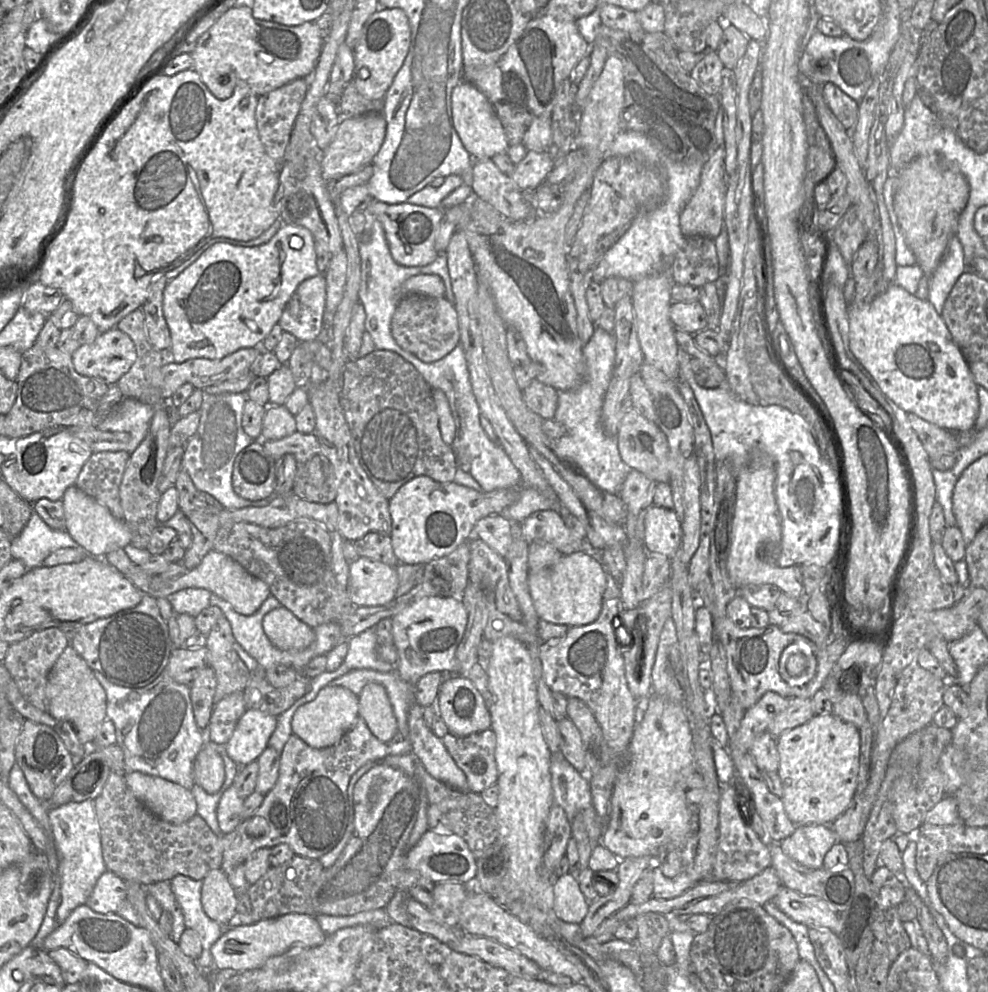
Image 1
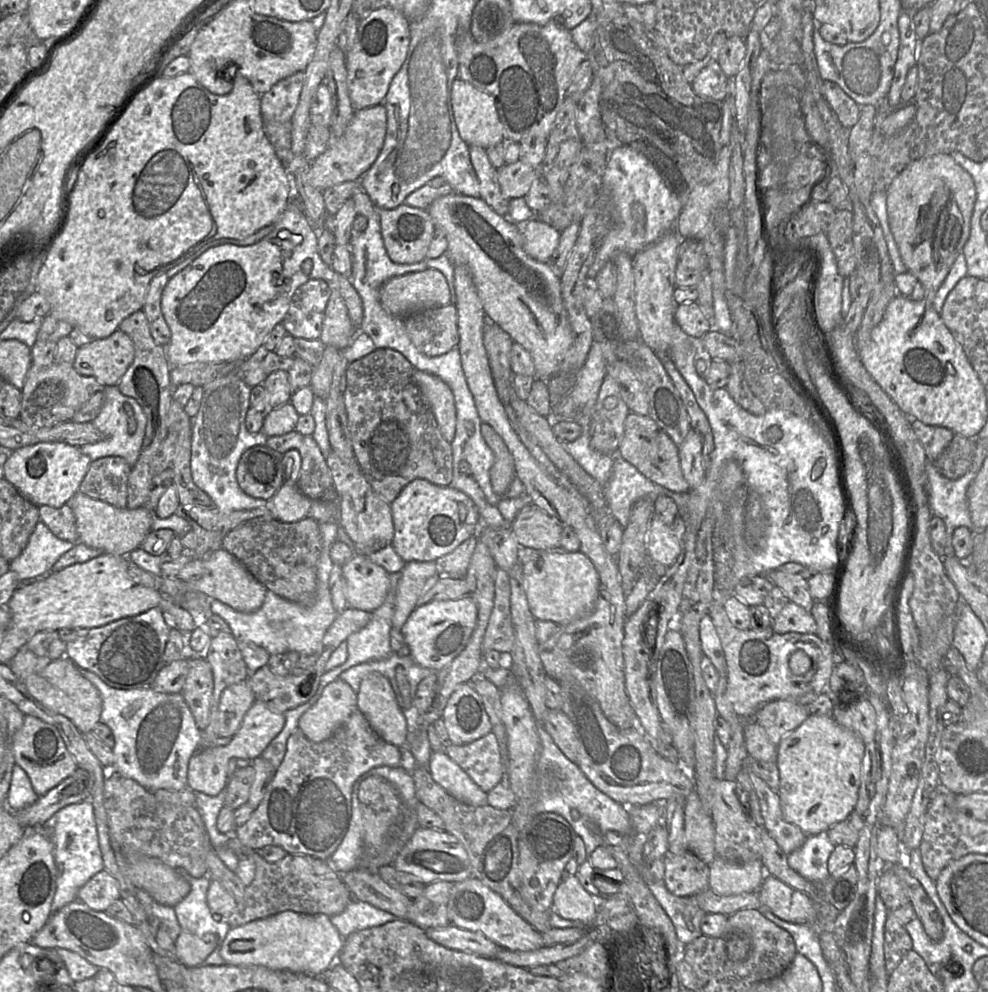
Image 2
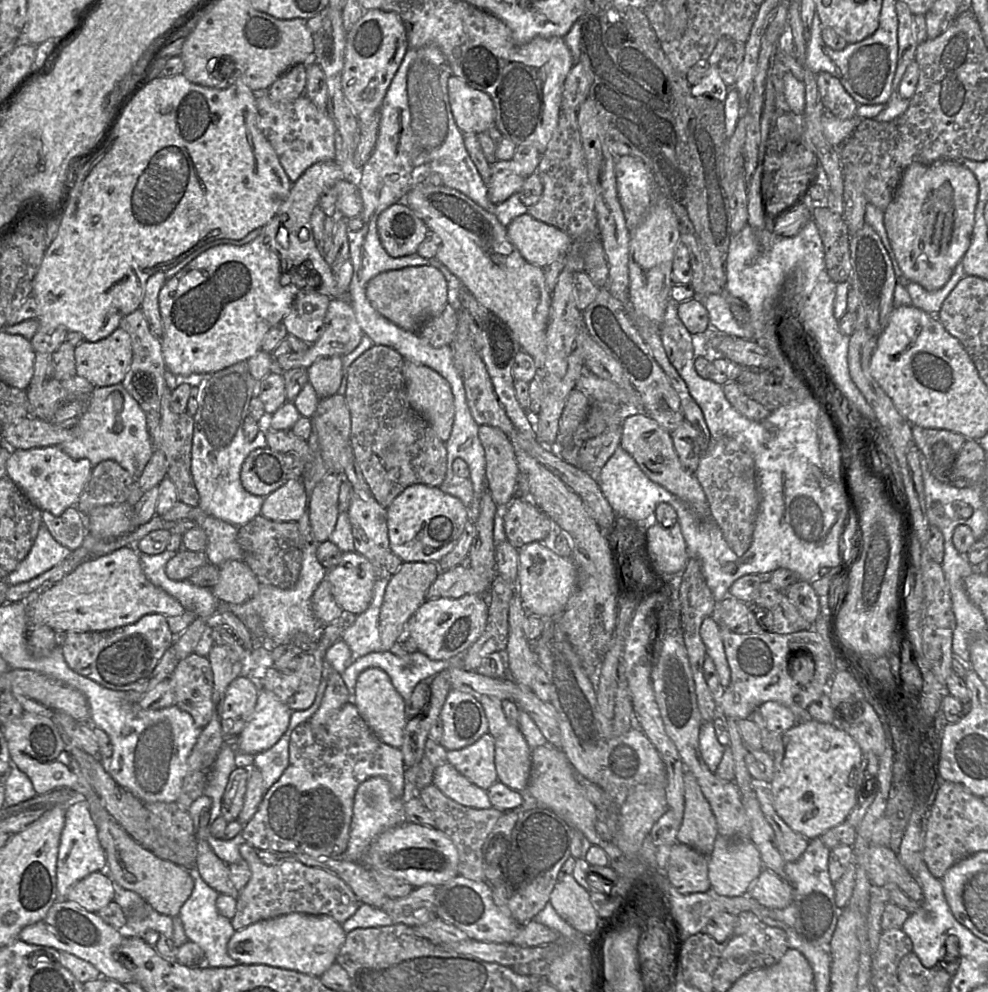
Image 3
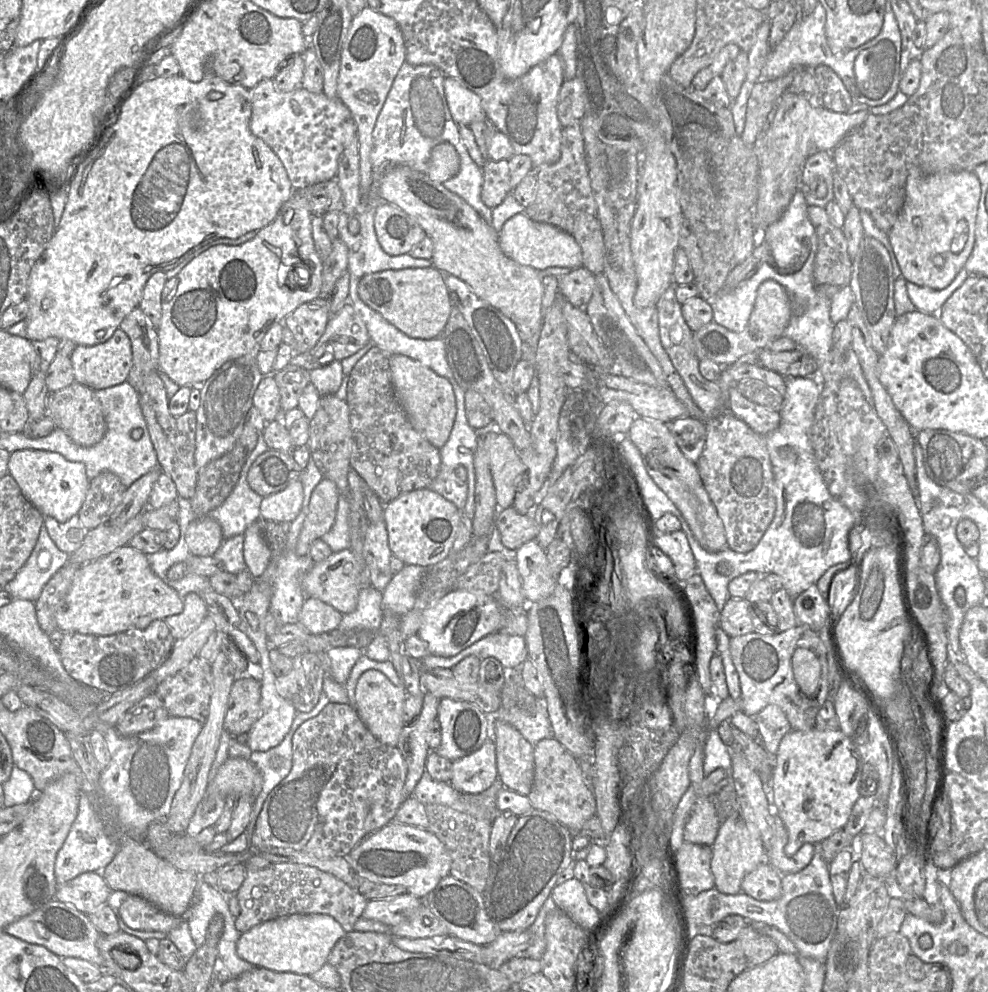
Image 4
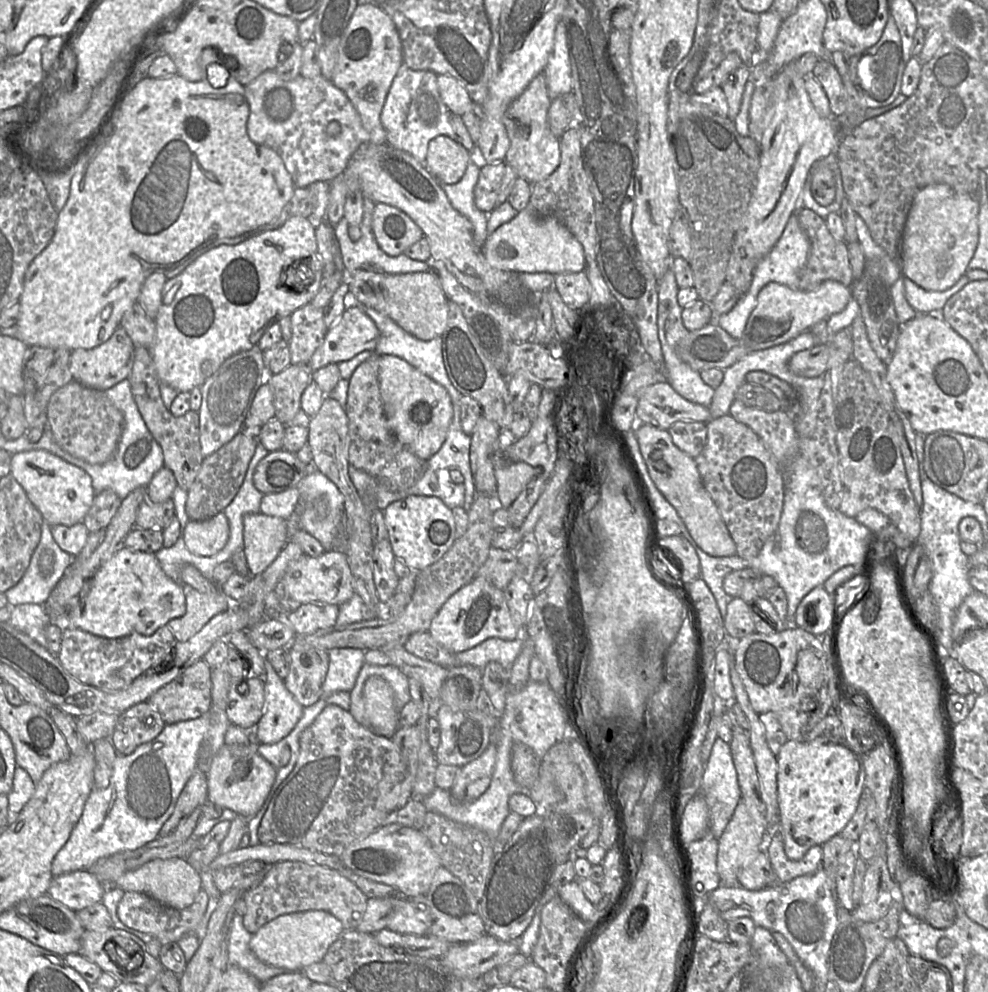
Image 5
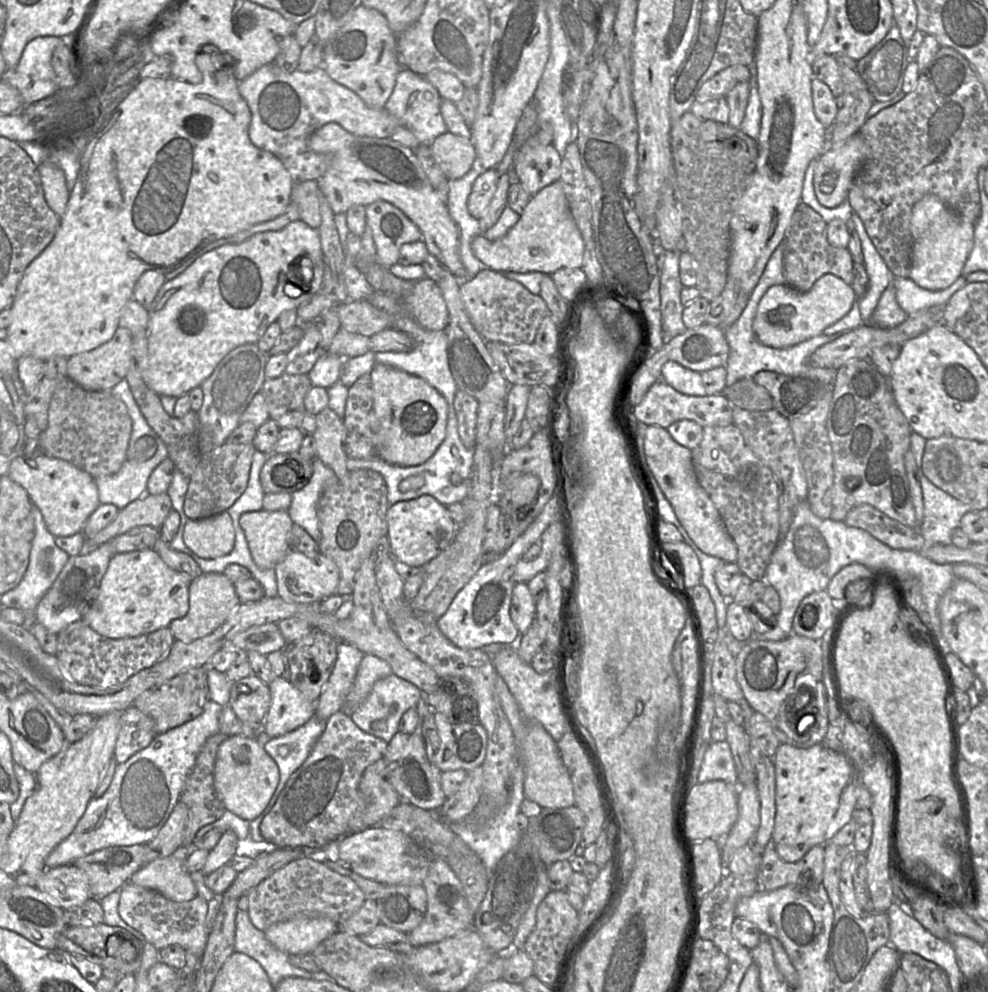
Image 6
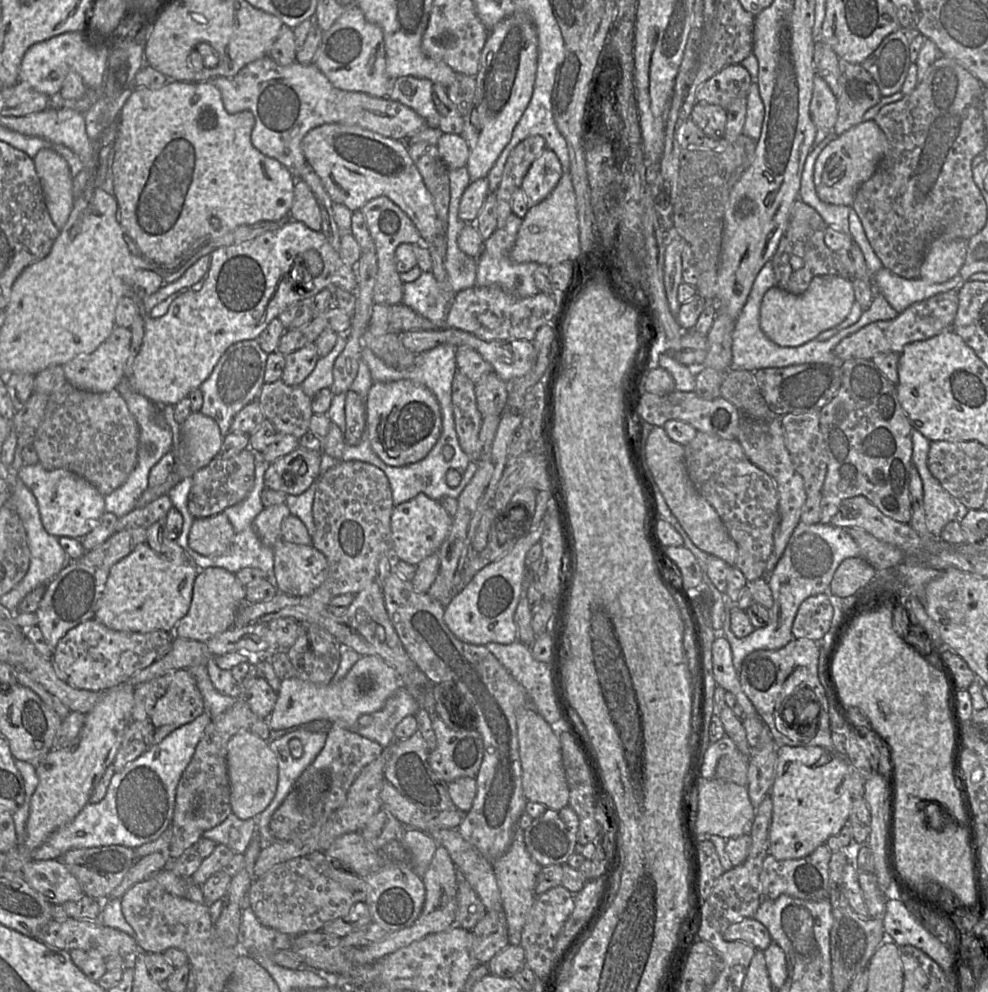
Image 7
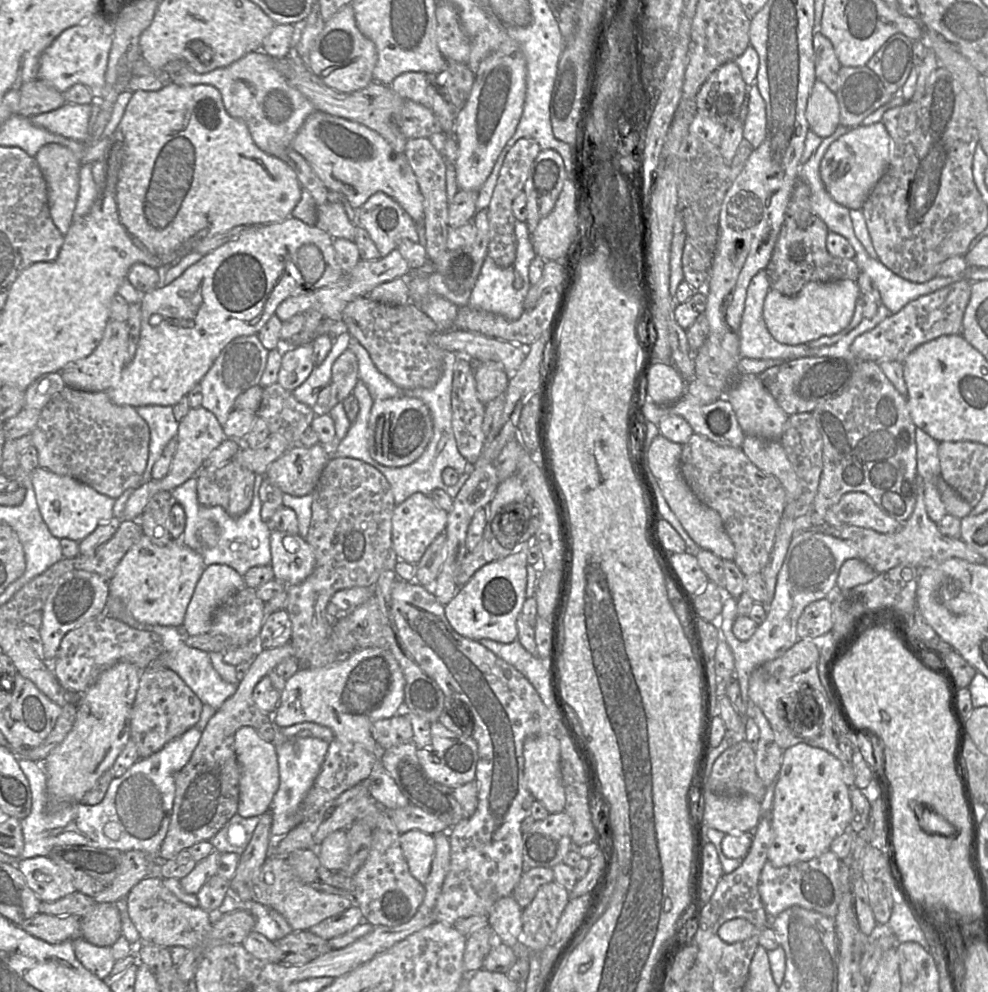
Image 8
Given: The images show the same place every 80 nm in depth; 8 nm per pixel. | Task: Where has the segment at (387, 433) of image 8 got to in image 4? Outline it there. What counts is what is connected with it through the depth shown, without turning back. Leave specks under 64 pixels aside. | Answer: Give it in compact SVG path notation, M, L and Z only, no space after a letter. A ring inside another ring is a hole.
M404 355L391 356L390 373L396 396L414 429L436 448L443 447L456 418L456 401L450 382Z

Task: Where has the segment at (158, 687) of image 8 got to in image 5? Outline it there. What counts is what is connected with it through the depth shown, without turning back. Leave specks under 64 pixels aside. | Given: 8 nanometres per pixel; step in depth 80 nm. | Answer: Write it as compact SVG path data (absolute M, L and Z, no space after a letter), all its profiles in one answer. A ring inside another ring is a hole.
M198 660L147 702L158 711L165 725L199 718L211 707L211 671L203 660Z

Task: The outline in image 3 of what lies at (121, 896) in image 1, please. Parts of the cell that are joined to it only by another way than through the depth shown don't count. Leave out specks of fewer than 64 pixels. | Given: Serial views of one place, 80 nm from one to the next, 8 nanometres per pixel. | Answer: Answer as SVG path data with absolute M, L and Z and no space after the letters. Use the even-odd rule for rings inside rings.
M97 871L74 883L68 889L66 900L96 913L114 900L116 888L105 871Z

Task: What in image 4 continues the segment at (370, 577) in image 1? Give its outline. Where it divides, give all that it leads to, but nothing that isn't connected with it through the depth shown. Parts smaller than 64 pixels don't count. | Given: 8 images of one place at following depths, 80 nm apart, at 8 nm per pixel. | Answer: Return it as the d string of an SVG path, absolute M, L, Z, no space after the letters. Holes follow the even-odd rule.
M350 549L333 552L325 560L312 564L303 576L302 588L306 597L317 598L342 614L349 614L356 609L361 590L360 564Z

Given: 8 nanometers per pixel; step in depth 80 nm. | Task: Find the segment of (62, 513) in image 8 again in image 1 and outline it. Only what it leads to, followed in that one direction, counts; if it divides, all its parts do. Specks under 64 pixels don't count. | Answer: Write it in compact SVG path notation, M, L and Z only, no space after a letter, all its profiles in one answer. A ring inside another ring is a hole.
M67 427L50 428L12 441L6 450L2 450L5 461L2 465L3 479L24 500L34 503L41 498L52 501L61 500L65 490L76 484L77 477L87 460L91 457L91 444L75 436Z

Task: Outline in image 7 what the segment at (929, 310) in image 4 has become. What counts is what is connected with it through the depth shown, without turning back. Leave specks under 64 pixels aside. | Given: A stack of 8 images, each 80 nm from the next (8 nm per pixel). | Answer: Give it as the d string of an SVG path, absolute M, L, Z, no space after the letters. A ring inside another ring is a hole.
M882 267L873 275L873 282L876 287L875 295L883 295L899 314L916 302L926 300L939 293L958 289L964 280L957 274L947 282L933 284L920 278L905 279Z

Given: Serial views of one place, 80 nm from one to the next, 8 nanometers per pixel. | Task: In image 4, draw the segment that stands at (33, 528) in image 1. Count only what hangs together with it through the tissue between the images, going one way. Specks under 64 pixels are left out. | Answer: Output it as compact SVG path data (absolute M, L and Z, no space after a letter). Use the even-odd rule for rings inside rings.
M42 525L39 537L29 558L17 572L15 577L9 581L4 589L14 598L14 600L29 600L35 602L48 581L67 564L69 555L61 551L50 538L45 525Z

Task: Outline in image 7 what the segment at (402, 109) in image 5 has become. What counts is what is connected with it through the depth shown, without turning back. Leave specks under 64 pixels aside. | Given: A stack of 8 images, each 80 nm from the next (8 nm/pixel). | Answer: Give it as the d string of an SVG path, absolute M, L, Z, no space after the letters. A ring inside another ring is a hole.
M413 76L399 77L388 99L397 101L422 117L428 128L439 128L439 114L432 99L433 83Z

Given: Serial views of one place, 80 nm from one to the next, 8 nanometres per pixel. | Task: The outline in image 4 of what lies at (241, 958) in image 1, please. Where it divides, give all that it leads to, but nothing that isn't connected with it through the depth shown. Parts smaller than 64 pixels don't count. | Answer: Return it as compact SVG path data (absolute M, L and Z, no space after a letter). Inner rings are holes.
M292 914L263 922L241 933L236 952L254 967L311 976L327 963L332 948L345 934L346 931L330 915Z

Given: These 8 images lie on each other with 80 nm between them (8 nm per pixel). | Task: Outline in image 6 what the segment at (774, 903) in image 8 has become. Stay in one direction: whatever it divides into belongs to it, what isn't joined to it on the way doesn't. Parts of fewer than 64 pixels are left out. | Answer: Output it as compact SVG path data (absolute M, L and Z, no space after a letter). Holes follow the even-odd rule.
M772 839L763 850L757 883L761 890L773 891L785 886L809 890L823 882L825 845L816 845L798 862L786 862L778 855Z

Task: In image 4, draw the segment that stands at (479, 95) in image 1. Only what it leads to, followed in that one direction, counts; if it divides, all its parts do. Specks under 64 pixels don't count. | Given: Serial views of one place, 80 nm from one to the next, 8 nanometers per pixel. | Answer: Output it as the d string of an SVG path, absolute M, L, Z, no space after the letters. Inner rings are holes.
M446 77L444 92L450 113L457 125L469 126L487 118L481 98L455 78Z

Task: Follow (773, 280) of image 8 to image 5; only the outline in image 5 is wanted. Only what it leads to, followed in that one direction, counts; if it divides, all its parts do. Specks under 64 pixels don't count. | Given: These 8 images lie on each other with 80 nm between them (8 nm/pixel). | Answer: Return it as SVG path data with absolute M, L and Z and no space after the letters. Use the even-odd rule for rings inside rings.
M798 206L796 214L800 227L805 232L810 242L807 262L799 271L799 289L812 291L826 280L834 280L846 287L851 287L854 279L849 263L847 243L835 239L828 230L826 220L813 210L804 206Z

